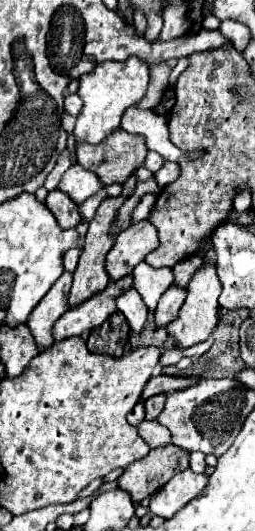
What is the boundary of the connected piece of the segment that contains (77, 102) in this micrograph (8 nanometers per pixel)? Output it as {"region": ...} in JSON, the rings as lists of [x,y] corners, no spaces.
{"region":[[[71,93],[65,95],[65,111],[67,111],[69,115],[77,117],[77,113],[81,111],[81,107],[83,107],[83,101],[81,101],[79,95],[71,95]]]}

